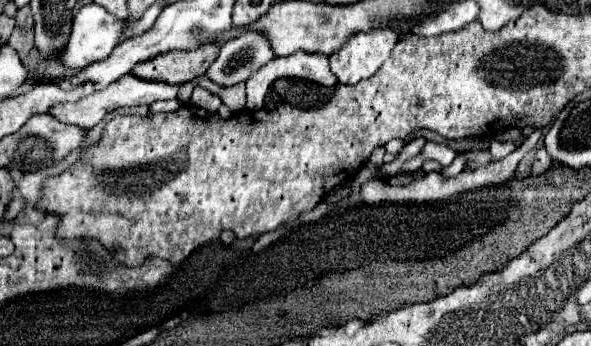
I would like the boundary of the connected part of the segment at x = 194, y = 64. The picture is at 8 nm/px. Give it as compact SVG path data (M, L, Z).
M203 44L193 50L175 50L163 52L163 56L155 56L135 66L133 76L141 80L155 80L165 84L183 84L207 72L211 60L219 54L219 44Z

